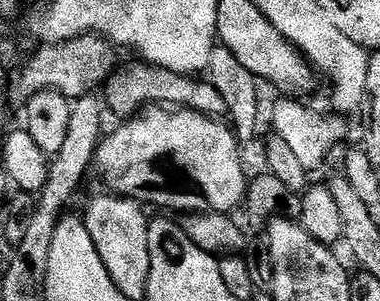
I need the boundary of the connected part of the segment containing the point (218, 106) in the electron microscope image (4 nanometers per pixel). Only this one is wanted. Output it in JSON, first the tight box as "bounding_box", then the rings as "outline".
{"bounding_box":[103,59,227,119],"outline":[[[140,59],[132,60],[126,65],[125,62],[118,64],[112,75],[105,80],[103,86],[104,104],[107,106],[108,112],[110,114],[113,112],[117,119],[132,118],[150,105],[194,109],[218,119],[226,116],[227,103],[223,103],[223,95],[219,95],[219,91],[215,91],[215,87],[207,79],[172,73],[163,67],[150,65],[149,62]]]}

